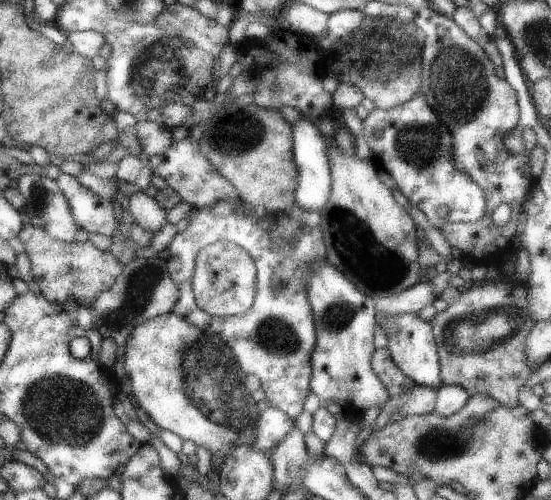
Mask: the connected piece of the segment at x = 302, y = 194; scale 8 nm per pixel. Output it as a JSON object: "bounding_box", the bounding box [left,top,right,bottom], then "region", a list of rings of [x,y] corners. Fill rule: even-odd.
{"bounding_box":[293,118,332,210],"region":[[[300,118],[293,123],[294,160],[300,173],[300,182],[296,190],[296,204],[304,209],[322,210],[329,202],[332,192],[332,163],[328,155],[328,141],[322,136],[316,124],[310,119]]]}

